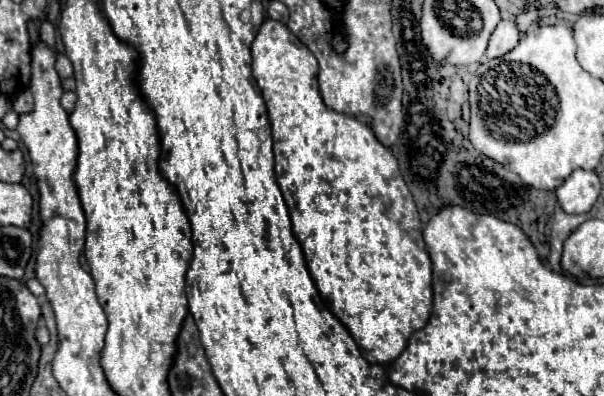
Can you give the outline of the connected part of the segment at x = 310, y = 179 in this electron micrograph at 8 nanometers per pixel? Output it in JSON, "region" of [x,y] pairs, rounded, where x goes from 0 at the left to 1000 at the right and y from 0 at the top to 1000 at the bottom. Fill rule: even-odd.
{"region":[[[439,51],[419,101],[416,136],[419,197],[435,230],[445,288],[455,449],[478,520],[485,591],[498,616],[512,692],[541,778],[581,838],[601,904],[637,924],[667,889],[677,848],[707,818],[717,778],[714,657],[700,621],[700,571],[680,485],[661,439],[661,414],[644,374],[624,359],[608,313],[535,263],[525,222],[525,152],[475,66]]]}

